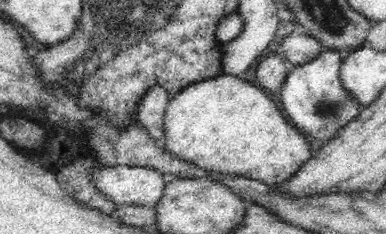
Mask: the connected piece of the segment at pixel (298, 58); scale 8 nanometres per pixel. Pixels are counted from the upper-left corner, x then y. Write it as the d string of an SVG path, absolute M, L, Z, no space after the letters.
M301 30L285 36L282 41L283 43L280 43L281 47L277 51L283 59L290 61L293 66L311 61L323 50L320 41Z

